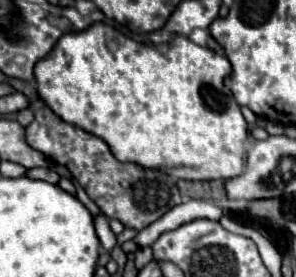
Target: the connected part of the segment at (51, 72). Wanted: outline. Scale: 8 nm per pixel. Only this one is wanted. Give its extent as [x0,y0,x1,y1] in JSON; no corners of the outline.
[35,23,247,181]

